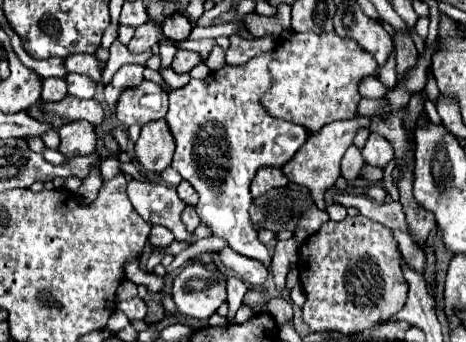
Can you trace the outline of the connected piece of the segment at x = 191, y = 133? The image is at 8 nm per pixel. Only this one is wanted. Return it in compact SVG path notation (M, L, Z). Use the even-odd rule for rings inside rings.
M275 50L261 52L247 64L223 66L221 78L217 74L205 80L192 78L183 88L169 92L169 112L165 116L175 138L171 166L199 194L195 210L201 222L211 228L213 236L223 238L229 248L247 258L261 260L265 266L269 266L271 254L257 238L249 216L253 202L249 196L251 180L257 168L281 168L309 138L307 128L271 116L261 104L261 96L273 84L269 64L275 56Z

